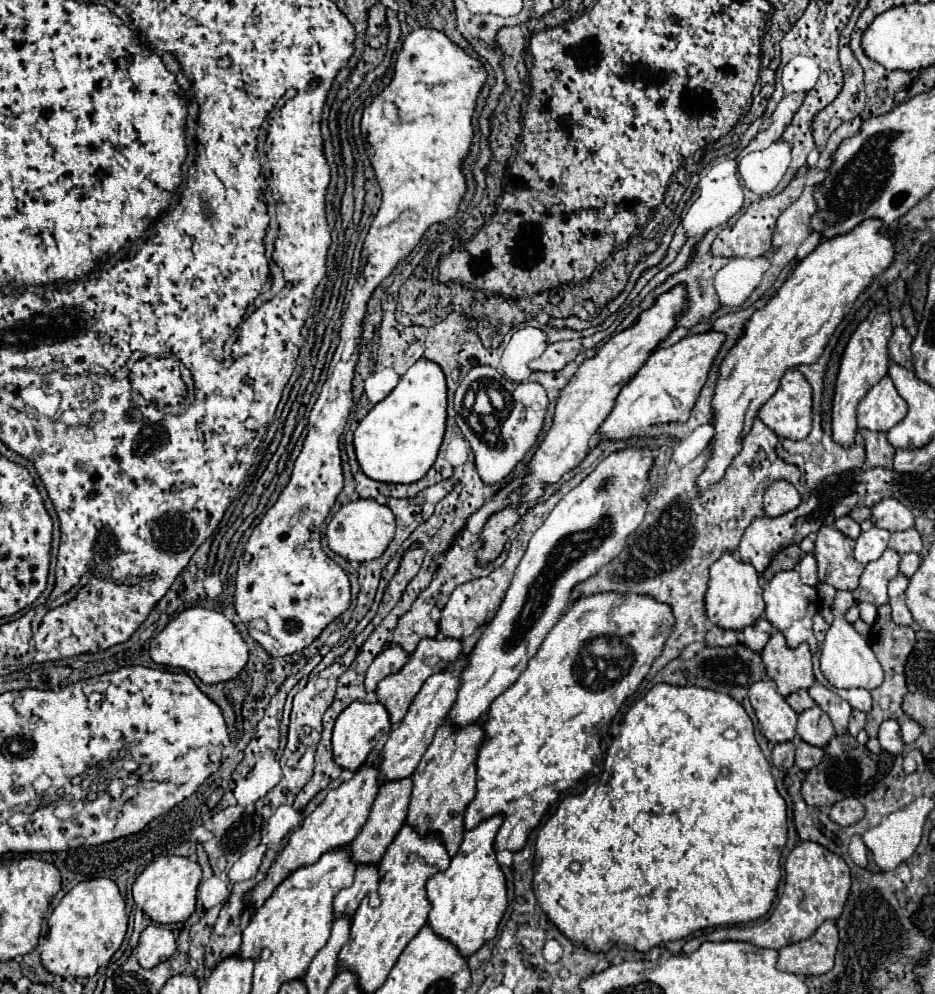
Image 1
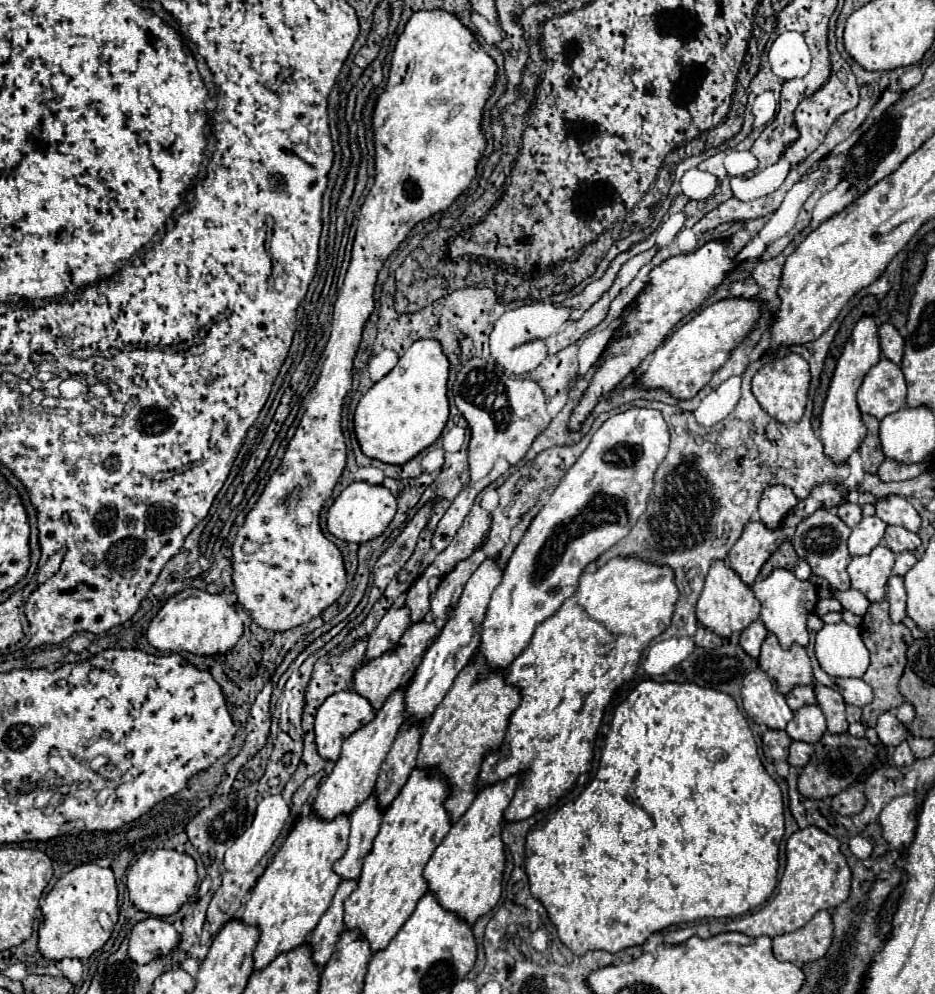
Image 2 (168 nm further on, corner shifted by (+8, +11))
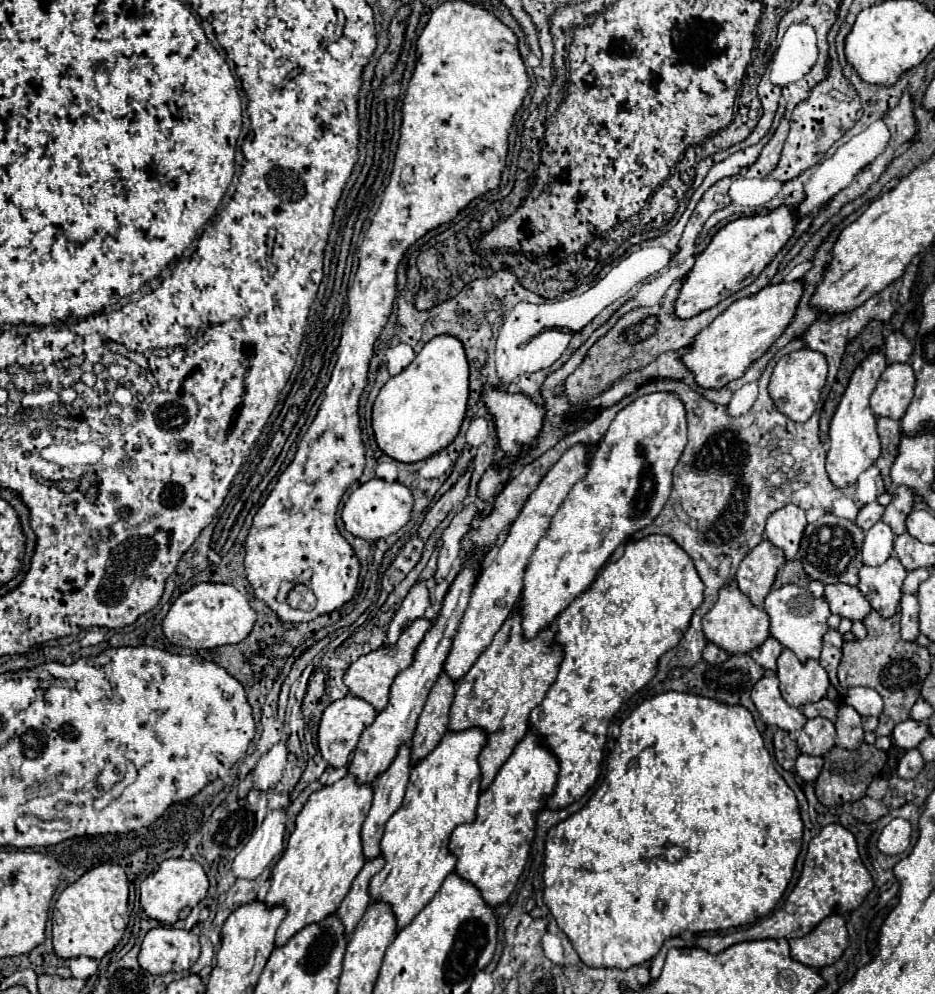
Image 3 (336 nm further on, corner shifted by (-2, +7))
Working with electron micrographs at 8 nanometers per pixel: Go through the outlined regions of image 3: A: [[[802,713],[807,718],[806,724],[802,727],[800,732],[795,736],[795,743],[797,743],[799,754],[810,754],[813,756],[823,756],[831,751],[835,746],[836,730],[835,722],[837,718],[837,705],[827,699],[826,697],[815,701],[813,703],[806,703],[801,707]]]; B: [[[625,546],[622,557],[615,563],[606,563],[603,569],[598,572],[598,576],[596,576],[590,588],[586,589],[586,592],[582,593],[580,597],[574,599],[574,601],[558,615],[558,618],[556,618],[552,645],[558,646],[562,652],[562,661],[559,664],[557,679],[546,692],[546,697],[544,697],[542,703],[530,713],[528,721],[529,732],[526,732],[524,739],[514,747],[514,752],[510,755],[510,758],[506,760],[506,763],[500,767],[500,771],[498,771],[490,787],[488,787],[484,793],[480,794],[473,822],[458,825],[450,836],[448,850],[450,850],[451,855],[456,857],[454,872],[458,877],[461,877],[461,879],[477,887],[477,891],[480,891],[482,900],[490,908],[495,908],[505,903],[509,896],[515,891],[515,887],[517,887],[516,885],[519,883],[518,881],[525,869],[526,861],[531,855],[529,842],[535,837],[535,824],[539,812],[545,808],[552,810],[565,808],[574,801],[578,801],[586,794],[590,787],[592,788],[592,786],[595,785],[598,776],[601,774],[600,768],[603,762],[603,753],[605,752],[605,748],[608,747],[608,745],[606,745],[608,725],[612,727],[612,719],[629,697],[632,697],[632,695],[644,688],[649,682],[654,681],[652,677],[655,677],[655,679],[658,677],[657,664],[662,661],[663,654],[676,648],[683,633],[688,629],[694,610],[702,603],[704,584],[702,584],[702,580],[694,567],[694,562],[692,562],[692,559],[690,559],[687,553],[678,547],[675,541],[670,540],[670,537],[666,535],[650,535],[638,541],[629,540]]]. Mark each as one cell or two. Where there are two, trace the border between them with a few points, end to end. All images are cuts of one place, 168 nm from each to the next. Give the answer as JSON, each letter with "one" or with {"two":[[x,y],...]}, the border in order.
{"A":{"two":[[807,719],[814,716],[824,716],[834,722]]},"B":{"two":[[529,732],[555,756],[558,766],[556,784],[544,799],[545,807]]}}

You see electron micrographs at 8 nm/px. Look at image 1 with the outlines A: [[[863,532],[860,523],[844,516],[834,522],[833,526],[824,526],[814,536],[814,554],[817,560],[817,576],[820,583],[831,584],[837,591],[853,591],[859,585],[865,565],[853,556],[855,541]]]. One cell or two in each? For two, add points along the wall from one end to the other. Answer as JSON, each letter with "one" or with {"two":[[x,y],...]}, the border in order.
{"A":{"two":[[832,527],[835,527],[854,541]]}}

